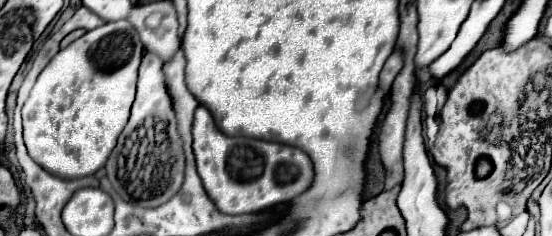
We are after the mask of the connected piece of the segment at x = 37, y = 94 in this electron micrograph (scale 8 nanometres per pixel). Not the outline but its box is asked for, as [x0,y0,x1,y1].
[23,21,143,179]

